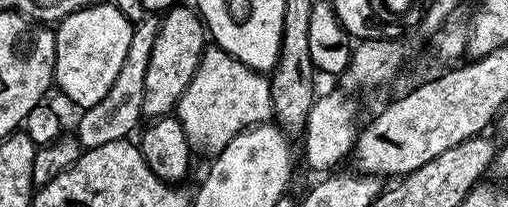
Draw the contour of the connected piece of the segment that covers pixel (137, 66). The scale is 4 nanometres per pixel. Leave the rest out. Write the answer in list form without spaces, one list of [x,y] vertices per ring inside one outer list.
[[[151,20],[135,25],[130,40],[130,52],[126,52],[126,60],[122,64],[122,72],[118,72],[118,80],[110,84],[110,92],[106,92],[106,96],[98,104],[87,107],[81,113],[84,115],[74,130],[75,137],[80,139],[81,147],[98,150],[112,142],[123,142],[131,135],[128,133],[142,122],[142,88],[146,88],[146,64],[154,48],[157,29],[157,23],[152,23]]]

